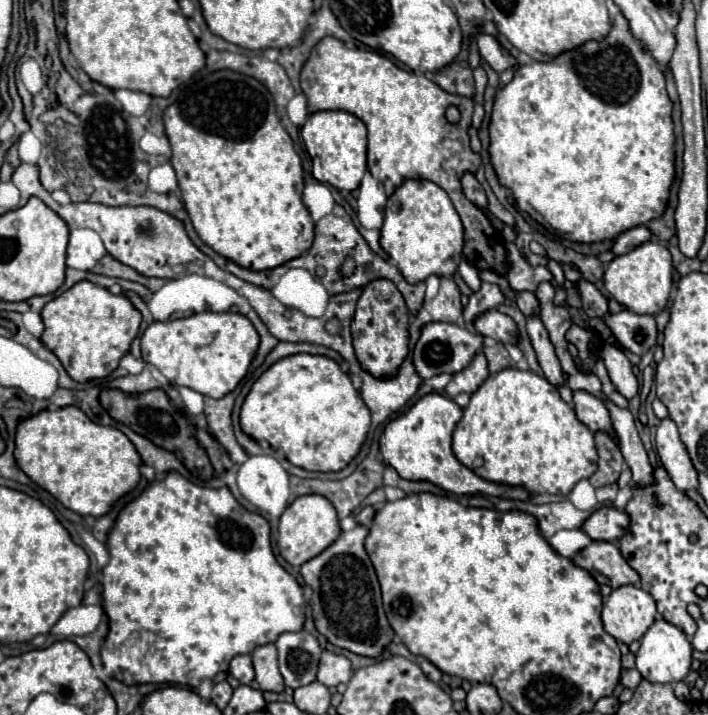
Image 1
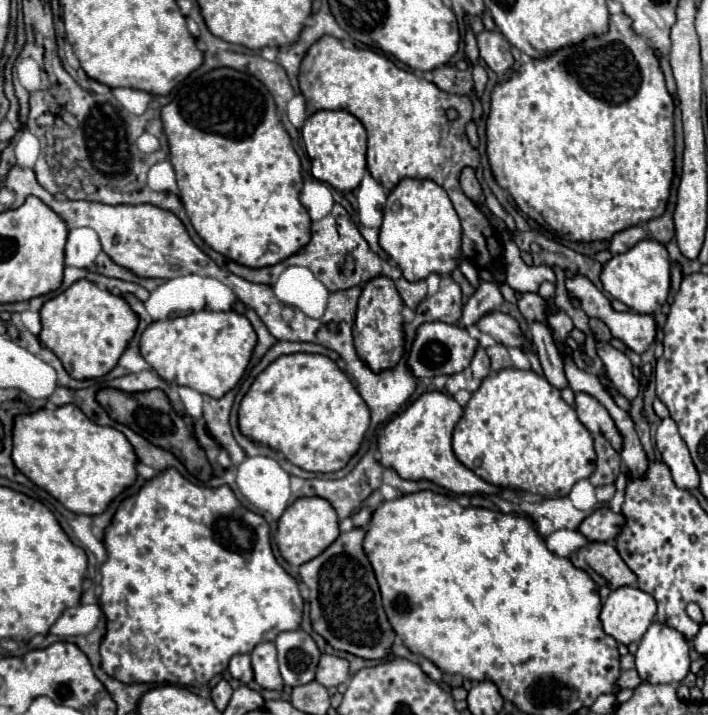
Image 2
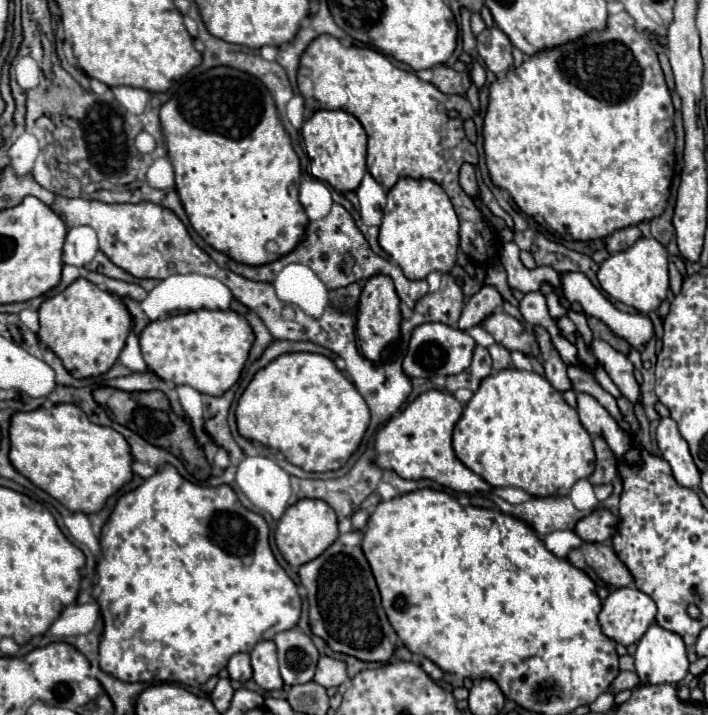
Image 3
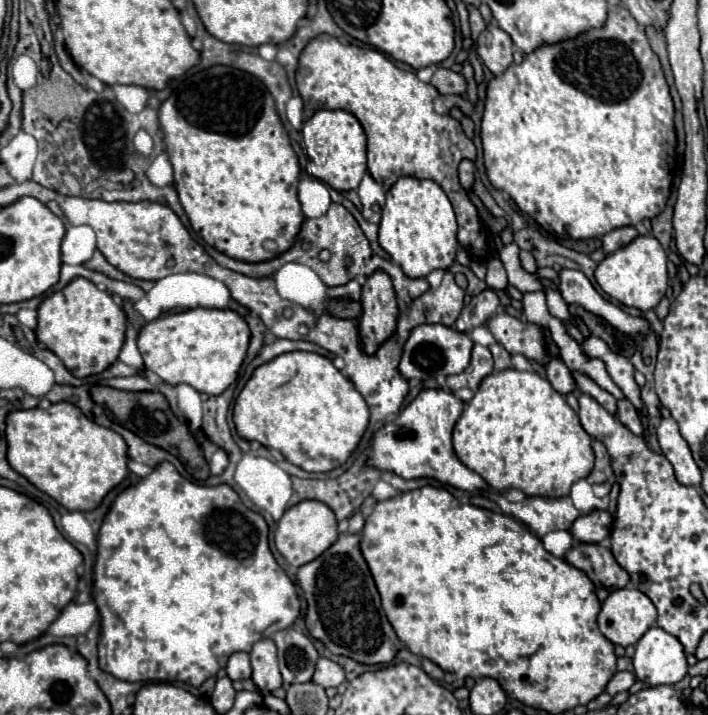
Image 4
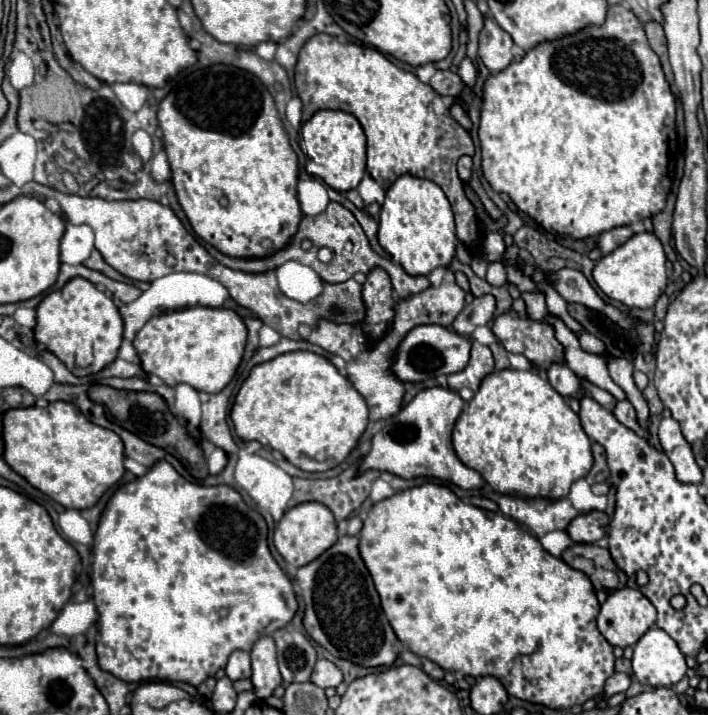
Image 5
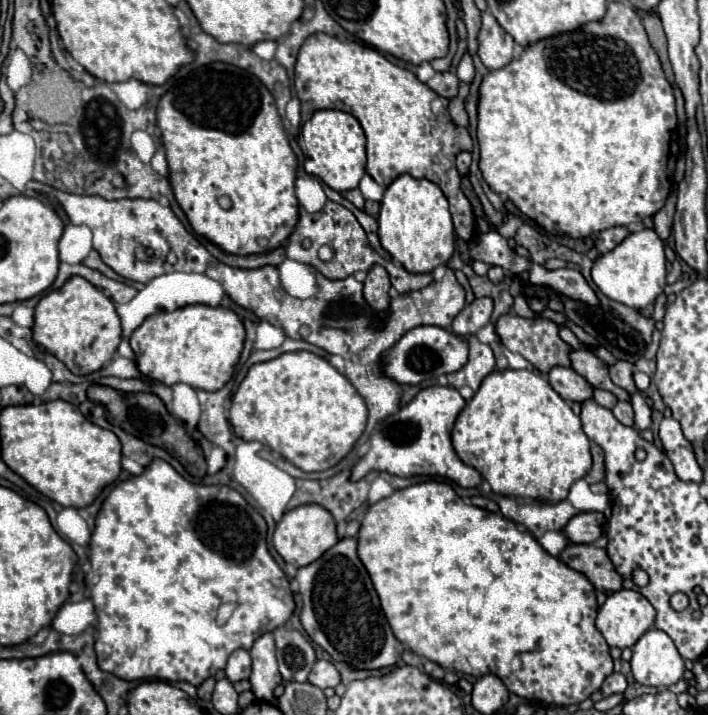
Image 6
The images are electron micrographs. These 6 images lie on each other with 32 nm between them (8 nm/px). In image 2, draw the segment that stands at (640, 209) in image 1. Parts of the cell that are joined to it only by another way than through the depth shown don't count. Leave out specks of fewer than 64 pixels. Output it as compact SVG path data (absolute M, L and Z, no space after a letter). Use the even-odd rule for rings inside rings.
M622 12L610 18L610 30L602 36L592 36L576 46L562 48L556 54L548 56L546 60L532 60L528 64L522 64L516 74L512 74L510 80L498 84L492 92L492 108L486 122L486 134L488 134L488 162L494 172L496 182L506 188L518 208L528 214L532 220L536 220L540 226L552 228L560 236L570 234L576 242L594 242L594 240L610 240L616 232L622 232L630 226L644 224L652 218L658 218L666 210L666 202L670 196L670 184L674 178L674 124L672 124L672 110L674 102L666 90L664 74L660 70L658 58L654 56L652 48L648 48L646 40L640 40L632 32L632 20L624 16Z

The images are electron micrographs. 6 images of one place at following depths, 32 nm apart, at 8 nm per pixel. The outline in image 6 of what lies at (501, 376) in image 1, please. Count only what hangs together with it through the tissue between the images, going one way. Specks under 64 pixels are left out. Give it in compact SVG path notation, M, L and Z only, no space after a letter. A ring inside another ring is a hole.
M506 368L502 372L494 370L482 380L480 390L474 398L464 406L460 416L456 418L452 430L452 444L460 460L472 468L476 468L484 480L492 486L496 494L516 496L516 498L532 498L532 500L564 500L568 496L570 486L584 478L592 466L590 456L590 440L582 432L580 418L572 412L570 404L560 398L560 394L544 380L540 374L532 370L512 370Z

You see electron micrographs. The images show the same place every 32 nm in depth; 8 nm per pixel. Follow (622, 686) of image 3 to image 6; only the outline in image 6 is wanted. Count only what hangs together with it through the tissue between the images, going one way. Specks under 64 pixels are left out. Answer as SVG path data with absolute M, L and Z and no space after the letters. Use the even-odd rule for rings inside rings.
M610 674L604 684L602 684L602 694L604 696L610 696L610 694L616 694L616 692L624 692L628 688L628 682L626 682L626 676L624 674Z

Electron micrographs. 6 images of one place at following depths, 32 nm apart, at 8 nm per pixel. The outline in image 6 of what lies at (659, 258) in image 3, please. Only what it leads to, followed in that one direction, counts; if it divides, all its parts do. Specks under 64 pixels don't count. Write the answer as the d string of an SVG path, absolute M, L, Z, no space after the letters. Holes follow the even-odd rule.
M642 230L630 234L612 252L602 254L592 266L594 284L612 300L622 302L632 308L646 308L654 304L656 296L664 292L666 286L666 256L664 244L654 230Z

